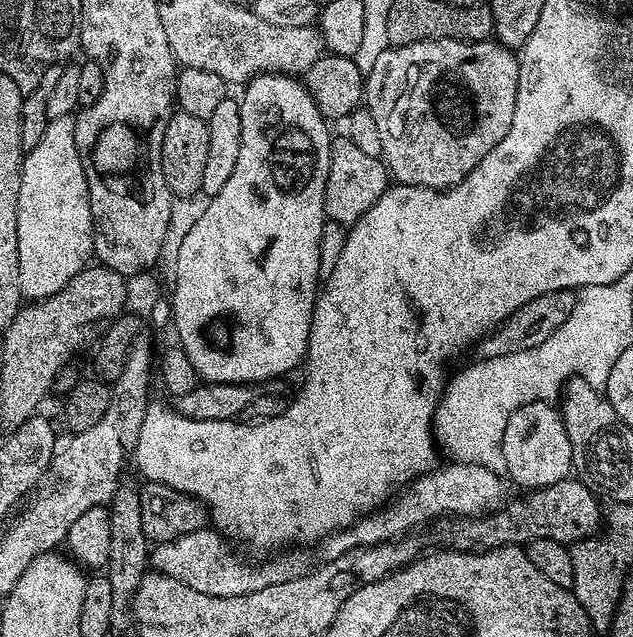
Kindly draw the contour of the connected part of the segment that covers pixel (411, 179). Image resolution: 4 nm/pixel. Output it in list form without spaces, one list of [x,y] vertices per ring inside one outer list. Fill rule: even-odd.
[[[441,39],[440,41],[422,41],[421,43],[409,43],[408,45],[397,45],[381,51],[377,63],[373,63],[373,71],[365,74],[365,108],[373,115],[377,122],[377,131],[381,135],[382,162],[387,166],[387,172],[400,185],[420,185],[430,189],[450,189],[459,181],[464,181],[505,139],[509,127],[513,123],[513,107],[517,107],[517,83],[519,82],[519,59],[512,50],[506,49],[494,39],[486,41],[454,41],[453,39]]]

